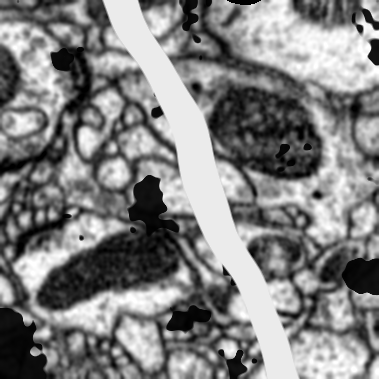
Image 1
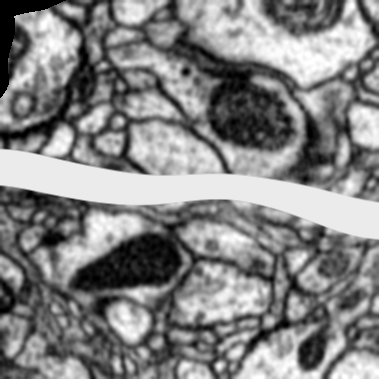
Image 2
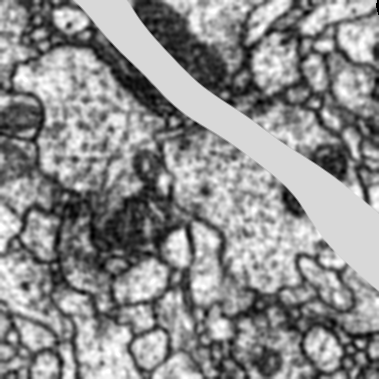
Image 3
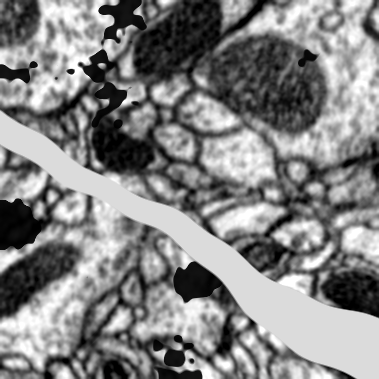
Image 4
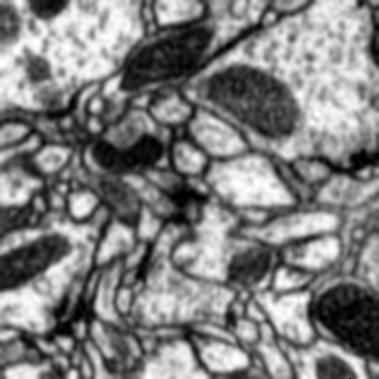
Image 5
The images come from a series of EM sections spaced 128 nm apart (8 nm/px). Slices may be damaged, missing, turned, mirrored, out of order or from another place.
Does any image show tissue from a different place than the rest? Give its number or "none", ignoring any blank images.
3

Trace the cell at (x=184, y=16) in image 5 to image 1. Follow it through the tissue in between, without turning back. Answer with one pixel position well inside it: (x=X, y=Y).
(x=157, y=23)

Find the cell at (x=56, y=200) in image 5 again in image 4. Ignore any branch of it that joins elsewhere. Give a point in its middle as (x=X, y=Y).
(x=40, y=209)

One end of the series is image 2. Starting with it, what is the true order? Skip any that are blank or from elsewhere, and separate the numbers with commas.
2, 1, 4, 5

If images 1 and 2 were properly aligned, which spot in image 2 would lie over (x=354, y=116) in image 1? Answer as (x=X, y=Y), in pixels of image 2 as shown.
(x=344, y=100)

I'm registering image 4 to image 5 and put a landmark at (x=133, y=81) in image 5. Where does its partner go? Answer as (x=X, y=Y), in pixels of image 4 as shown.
(x=138, y=70)

